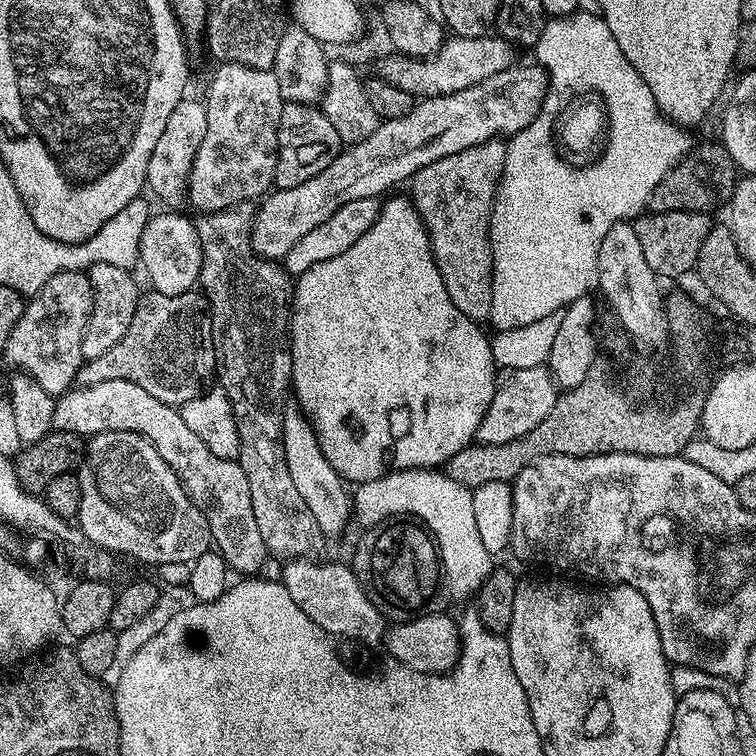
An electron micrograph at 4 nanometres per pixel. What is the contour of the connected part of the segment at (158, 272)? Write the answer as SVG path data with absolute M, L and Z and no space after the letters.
M168 212L165 216L149 215L146 230L142 230L139 267L144 267L148 275L151 291L162 294L182 294L197 287L202 266L202 246L198 238L193 217L175 216Z

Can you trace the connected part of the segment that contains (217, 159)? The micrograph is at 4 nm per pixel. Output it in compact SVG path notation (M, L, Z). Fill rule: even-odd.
M221 63L219 65L220 68L216 73L212 76L212 81L208 84L208 100L205 99L203 101L204 109L206 110L206 134L202 138L202 146L198 146L198 154L194 154L194 162L192 163L192 173L188 176L188 186L186 189L186 200L189 200L190 203L193 204L194 207L197 208L197 213L207 214L210 212L221 212L226 208L235 208L237 206L247 205L249 202L247 200L256 200L259 201L261 197L265 195L273 187L275 178L276 178L276 150L278 148L278 122L280 121L280 115L282 114L282 110L284 109L284 105L286 101L282 98L282 94L280 93L280 87L278 86L278 78L276 77L275 72L267 69L267 68L251 68L250 66L242 66L241 64L226 64Z

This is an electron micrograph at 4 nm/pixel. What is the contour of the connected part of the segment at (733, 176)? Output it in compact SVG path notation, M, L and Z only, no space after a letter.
M714 141L696 145L689 151L688 155L683 157L679 163L675 165L666 174L666 178L662 178L662 182L658 182L658 186L654 186L654 194L650 194L648 199L648 208L653 212L702 212L711 213L711 208L716 208L719 204L727 205L732 199L732 192L736 188L738 179L738 169L733 159L730 158L729 152L723 146L723 143Z

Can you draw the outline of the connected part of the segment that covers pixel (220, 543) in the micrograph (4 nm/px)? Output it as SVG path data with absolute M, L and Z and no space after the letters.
M115 380L114 382L98 382L98 386L86 386L85 388L73 386L56 401L53 429L57 432L73 432L85 438L91 438L103 432L138 432L144 436L162 454L162 458L174 470L174 474L180 479L180 485L185 488L197 506L204 512L208 520L208 528L212 532L212 544L224 556L224 560L233 573L256 574L267 560L270 553L266 542L262 542L262 533L258 530L258 521L254 518L254 502L250 502L250 482L246 482L246 474L242 466L236 460L218 458L218 454L210 454L206 450L206 442L182 422L179 411L173 405L166 402L158 402L142 386L134 386L134 382Z

